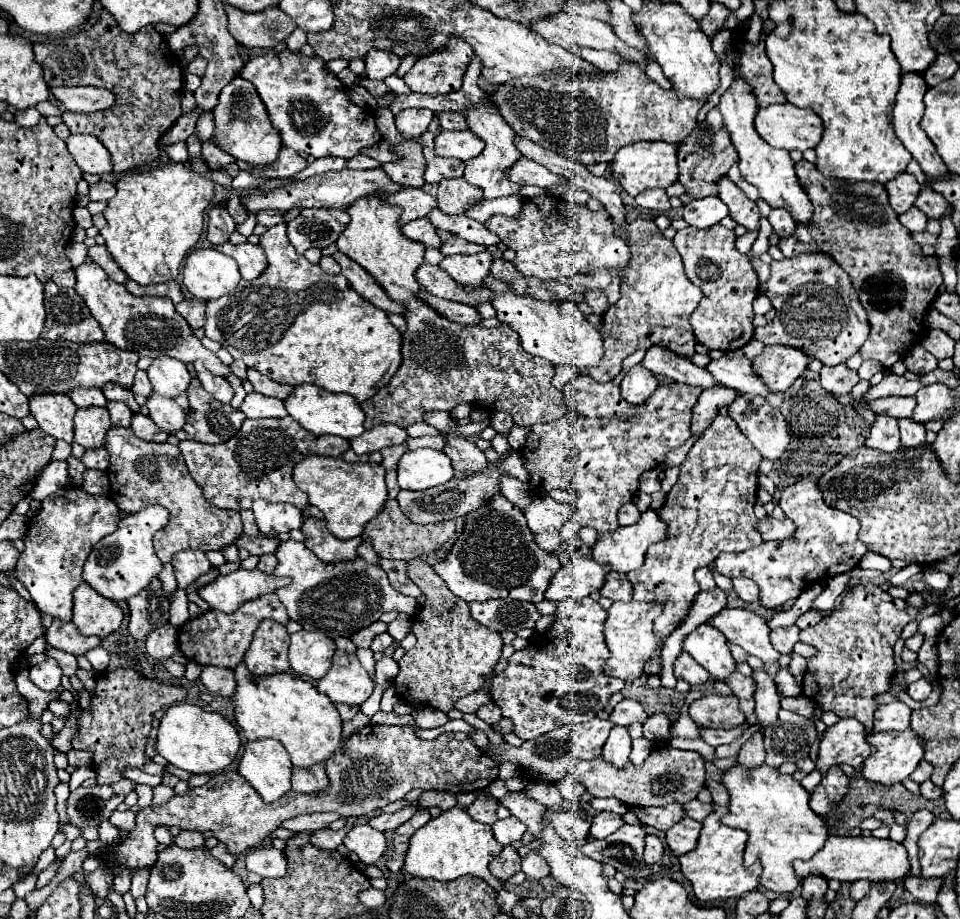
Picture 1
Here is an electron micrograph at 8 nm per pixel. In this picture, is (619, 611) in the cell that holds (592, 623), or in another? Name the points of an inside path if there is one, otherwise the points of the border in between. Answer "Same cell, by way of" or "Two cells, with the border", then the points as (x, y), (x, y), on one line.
Two cells, with the border (607, 611), (608, 617), (604, 622), (603, 635), (608, 647), (609, 656), (604, 666), (604, 674), (625, 681)

